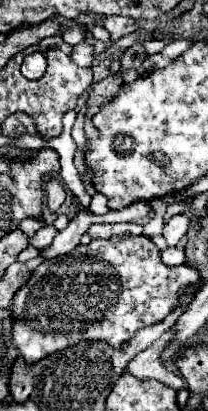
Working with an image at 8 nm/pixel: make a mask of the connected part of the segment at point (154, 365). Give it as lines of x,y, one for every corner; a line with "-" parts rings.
169,331
165,335
161,335
161,339
157,339
149,349
145,349
143,353
139,353
129,365
127,371
137,377
137,379
157,379
167,387
173,387
175,391
183,389
183,379
179,375
175,375
173,371
169,371
165,365
159,365
159,353
163,349
163,343
167,341

